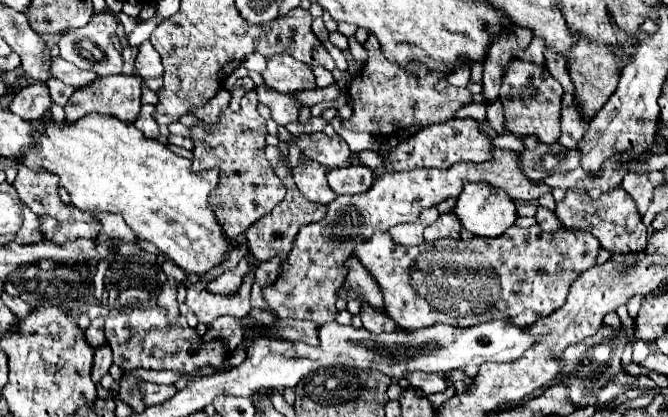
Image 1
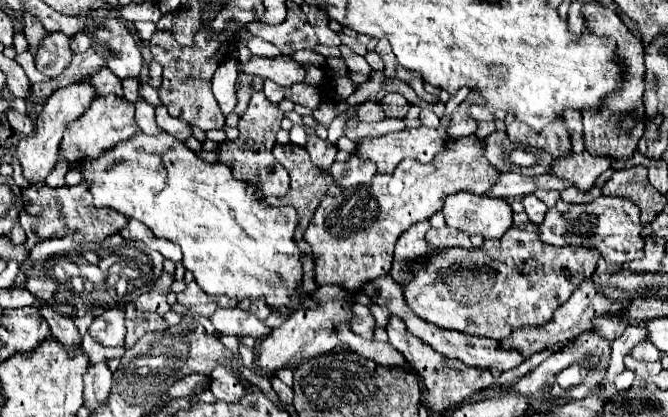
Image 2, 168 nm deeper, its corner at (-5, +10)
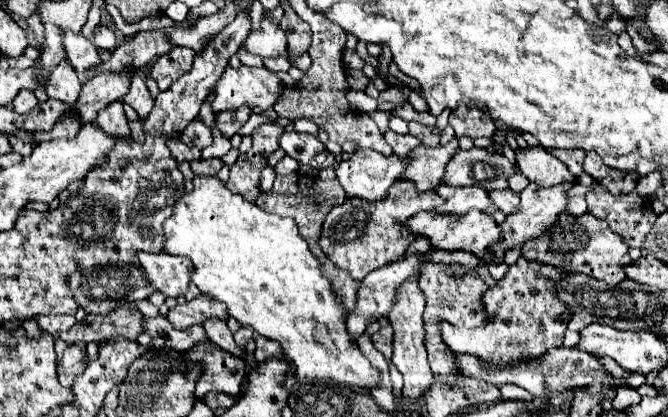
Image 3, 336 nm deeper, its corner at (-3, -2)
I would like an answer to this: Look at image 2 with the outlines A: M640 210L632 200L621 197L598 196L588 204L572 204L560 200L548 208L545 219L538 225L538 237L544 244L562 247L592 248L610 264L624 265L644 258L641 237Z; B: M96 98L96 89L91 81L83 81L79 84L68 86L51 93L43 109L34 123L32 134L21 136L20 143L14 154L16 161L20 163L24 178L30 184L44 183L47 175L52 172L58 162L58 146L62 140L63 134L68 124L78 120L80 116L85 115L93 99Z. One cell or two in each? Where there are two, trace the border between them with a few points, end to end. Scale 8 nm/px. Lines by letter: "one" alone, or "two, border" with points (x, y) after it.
A: one
B: one

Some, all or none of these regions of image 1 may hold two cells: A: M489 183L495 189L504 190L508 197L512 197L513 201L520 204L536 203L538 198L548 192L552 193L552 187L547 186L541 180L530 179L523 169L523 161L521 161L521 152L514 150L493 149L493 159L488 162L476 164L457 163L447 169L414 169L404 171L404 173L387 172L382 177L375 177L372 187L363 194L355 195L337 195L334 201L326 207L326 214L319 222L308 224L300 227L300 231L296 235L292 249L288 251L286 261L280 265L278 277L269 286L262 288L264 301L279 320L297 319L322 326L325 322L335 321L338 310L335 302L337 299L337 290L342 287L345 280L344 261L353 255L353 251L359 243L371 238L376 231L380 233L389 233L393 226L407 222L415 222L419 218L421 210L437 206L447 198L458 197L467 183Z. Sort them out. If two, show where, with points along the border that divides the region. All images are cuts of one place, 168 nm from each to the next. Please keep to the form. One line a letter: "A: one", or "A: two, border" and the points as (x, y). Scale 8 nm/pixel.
A: one

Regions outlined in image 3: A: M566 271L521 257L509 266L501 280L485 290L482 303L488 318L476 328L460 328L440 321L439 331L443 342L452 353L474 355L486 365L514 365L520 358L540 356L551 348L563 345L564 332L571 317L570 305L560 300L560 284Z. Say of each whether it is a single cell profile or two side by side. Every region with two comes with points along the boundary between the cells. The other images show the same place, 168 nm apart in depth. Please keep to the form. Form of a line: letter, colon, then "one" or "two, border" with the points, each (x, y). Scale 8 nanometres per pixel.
A: one

